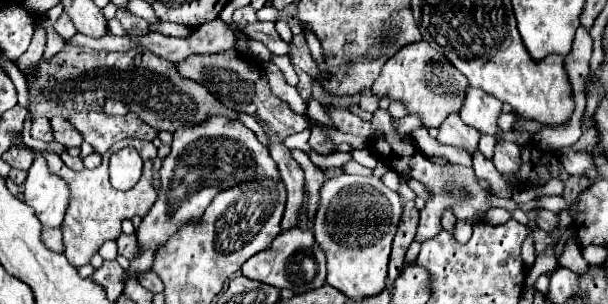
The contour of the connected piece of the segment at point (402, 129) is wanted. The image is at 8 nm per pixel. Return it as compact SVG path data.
M404 116L404 118L398 118L398 120L394 120L394 122L396 122L396 130L398 130L400 134L410 134L410 132L422 128L422 120L420 120L418 116L416 116L416 118Z

